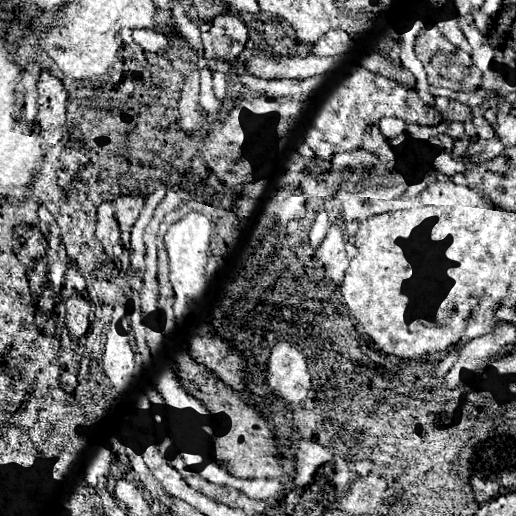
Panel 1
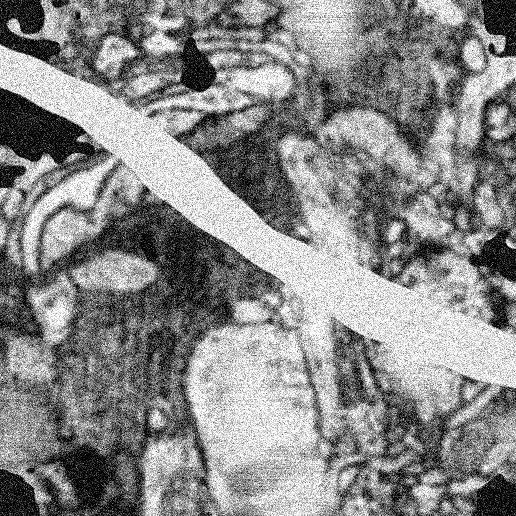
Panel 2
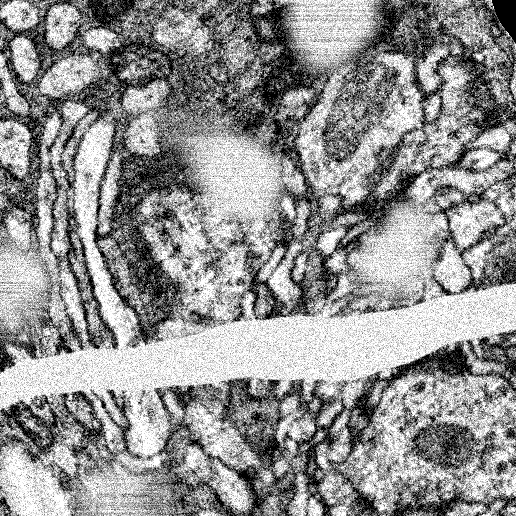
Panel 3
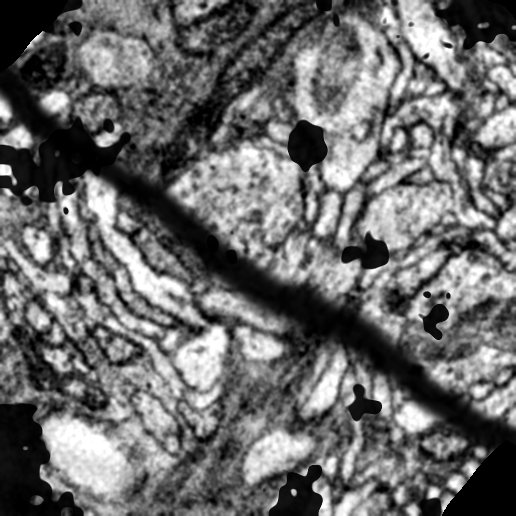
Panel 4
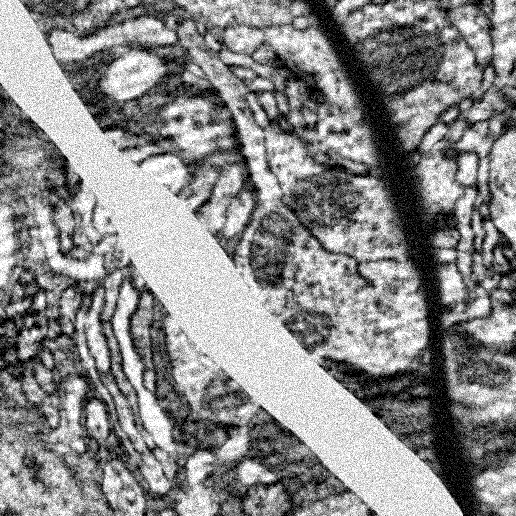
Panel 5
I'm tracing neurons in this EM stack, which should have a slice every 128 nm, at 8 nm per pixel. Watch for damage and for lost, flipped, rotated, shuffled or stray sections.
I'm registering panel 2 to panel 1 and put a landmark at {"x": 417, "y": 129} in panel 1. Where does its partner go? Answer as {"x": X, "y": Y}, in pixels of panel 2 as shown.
{"x": 407, "y": 416}

